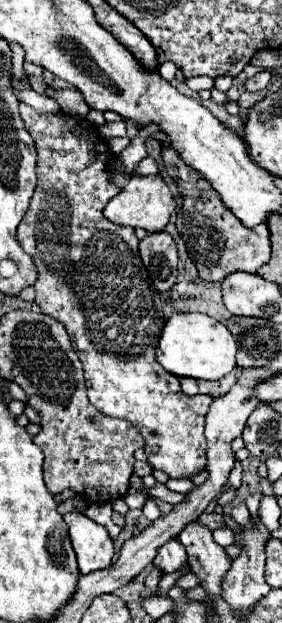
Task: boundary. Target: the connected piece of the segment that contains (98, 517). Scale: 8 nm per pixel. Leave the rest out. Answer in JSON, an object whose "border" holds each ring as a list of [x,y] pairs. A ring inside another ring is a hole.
{"border":[[[90,504],[90,508],[86,510],[86,516],[90,518],[90,520],[94,520],[94,522],[98,522],[98,524],[102,524],[106,530],[108,530],[108,534],[110,534],[110,538],[112,540],[116,540],[118,538],[118,534],[120,534],[120,526],[116,526],[114,522],[112,522],[112,506],[110,504],[106,504],[106,506],[102,506],[102,508],[98,508],[98,506],[94,506],[94,504]]]}

